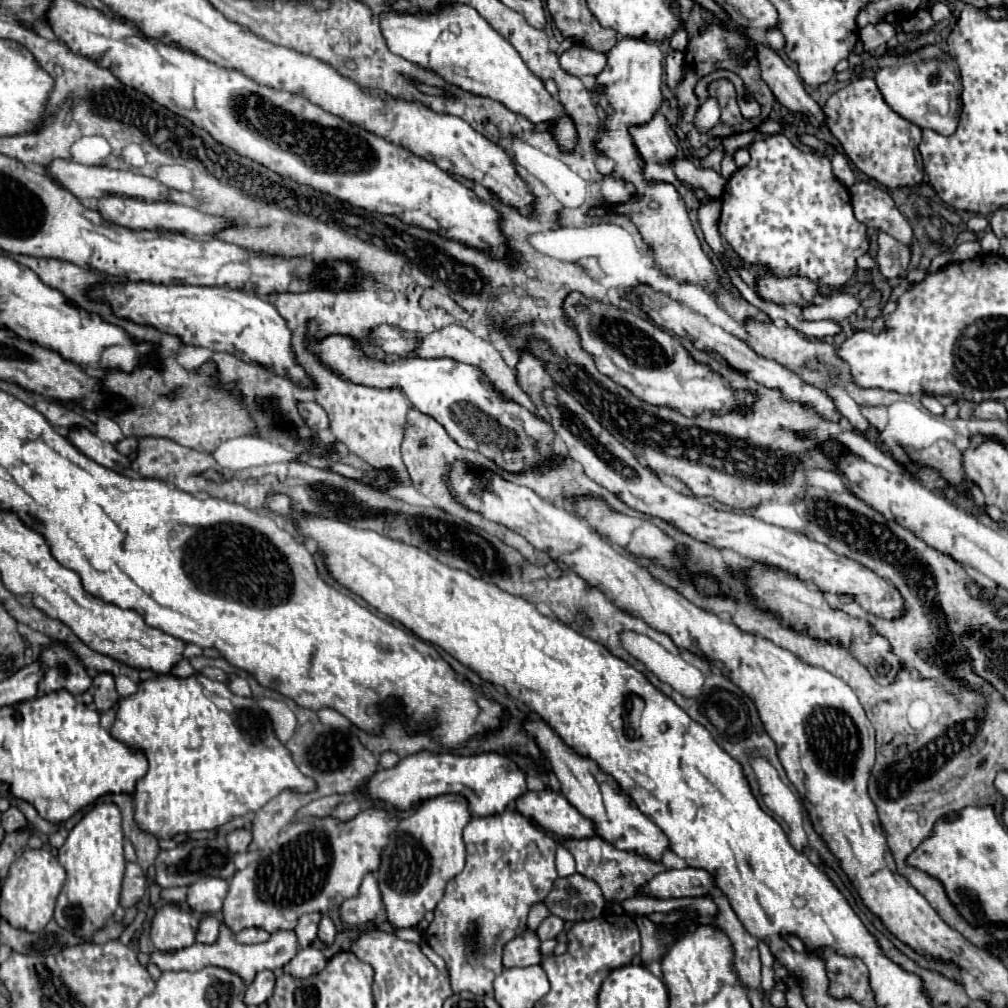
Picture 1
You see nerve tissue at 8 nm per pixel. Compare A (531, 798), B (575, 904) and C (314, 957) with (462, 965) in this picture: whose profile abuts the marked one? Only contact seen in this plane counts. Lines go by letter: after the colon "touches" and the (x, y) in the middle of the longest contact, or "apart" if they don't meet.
A: touches (535, 824)
B: touches (550, 890)
C: apart

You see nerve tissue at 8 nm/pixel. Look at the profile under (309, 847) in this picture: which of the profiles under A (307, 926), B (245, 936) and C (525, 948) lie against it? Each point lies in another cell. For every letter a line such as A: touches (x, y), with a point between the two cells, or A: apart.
A: touches (304, 914)
B: touches (253, 926)
C: apart

